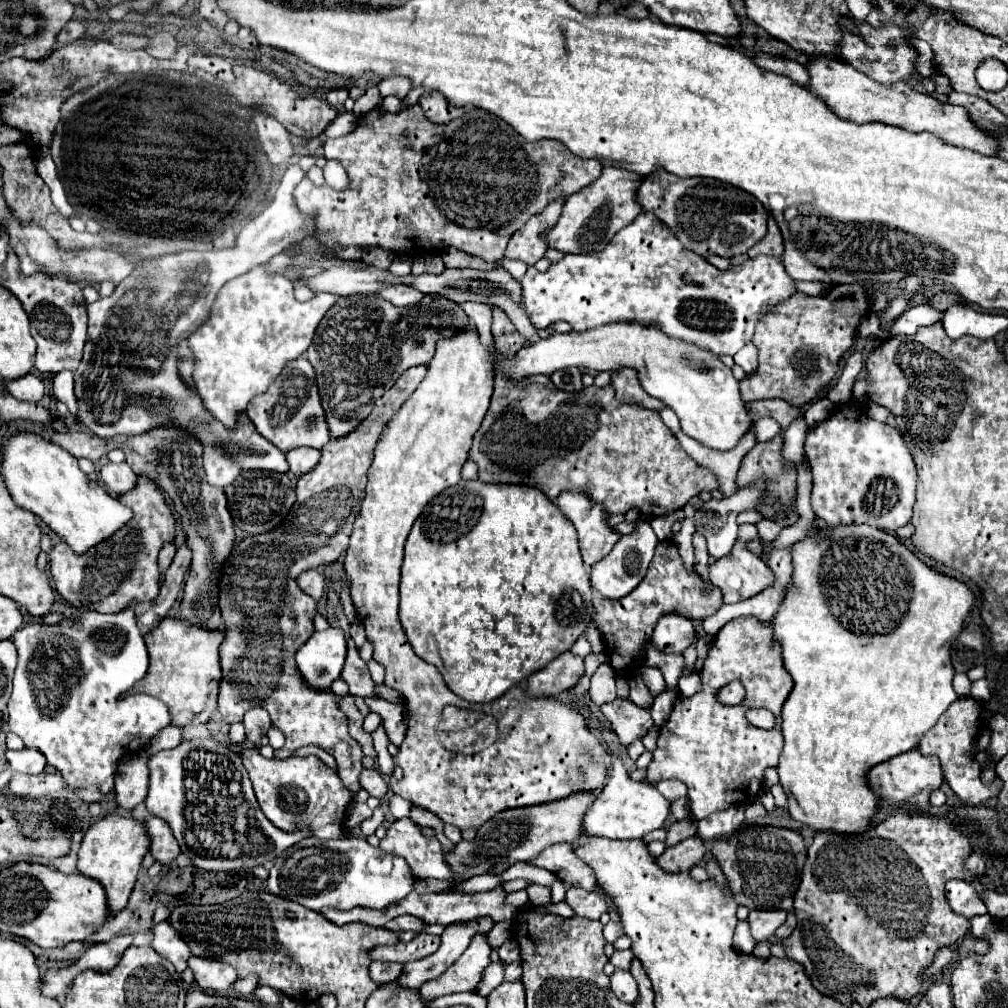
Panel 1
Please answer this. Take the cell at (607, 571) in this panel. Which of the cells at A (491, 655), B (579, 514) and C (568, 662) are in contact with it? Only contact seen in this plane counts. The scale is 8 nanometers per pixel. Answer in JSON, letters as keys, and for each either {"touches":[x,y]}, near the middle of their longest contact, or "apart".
{"A":{"touches":[590,580]},"B":{"touches":[607,553]},"C":"apart"}

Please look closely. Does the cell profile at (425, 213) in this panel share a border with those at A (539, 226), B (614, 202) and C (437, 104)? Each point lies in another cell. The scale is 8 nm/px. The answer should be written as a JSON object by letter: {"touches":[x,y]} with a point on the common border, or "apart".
{"A":{"touches":[527,221]},"B":{"touches":[585,185]},"C":{"touches":[438,122]}}

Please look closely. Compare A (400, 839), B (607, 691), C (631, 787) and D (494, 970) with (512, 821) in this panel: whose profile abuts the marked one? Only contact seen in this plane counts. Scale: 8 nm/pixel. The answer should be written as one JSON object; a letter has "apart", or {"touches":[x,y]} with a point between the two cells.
{"A":{"touches":[439,878]},"B":"apart","C":{"touches":[586,811]},"D":"apart"}

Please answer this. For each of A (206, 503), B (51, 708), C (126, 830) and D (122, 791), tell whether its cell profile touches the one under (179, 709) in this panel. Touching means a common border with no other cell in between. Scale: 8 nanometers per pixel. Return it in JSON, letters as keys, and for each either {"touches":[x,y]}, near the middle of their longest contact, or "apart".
{"A":{"touches":[200,625]},"B":{"touches":[143,677]},"C":"apart","D":"apart"}

